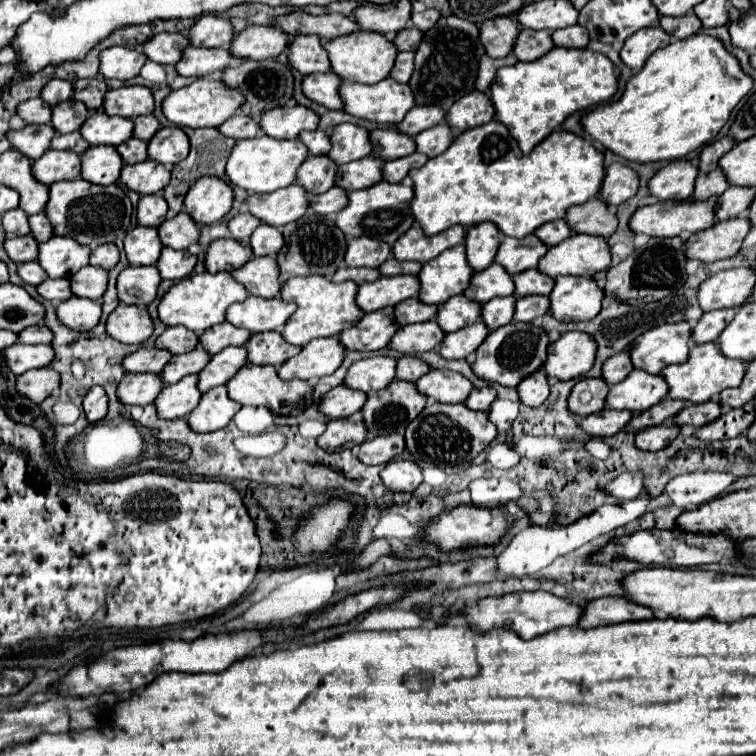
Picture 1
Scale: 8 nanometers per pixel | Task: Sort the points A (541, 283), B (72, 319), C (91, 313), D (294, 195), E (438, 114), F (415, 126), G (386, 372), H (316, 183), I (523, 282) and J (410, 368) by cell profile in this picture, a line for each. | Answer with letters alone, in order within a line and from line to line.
A I
B C
D
E F
G
H
J

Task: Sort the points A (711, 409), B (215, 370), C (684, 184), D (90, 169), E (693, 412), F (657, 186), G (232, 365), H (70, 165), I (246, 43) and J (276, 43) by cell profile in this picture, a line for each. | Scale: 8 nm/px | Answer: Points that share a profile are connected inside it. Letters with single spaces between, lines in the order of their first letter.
A E
B G
C F
D
H
I J

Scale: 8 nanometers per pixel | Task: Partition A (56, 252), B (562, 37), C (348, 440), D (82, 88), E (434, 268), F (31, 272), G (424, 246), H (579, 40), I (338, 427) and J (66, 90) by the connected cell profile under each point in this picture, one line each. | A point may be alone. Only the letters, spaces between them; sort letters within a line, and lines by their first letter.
A
B H
C I
D
E
F
G
J

